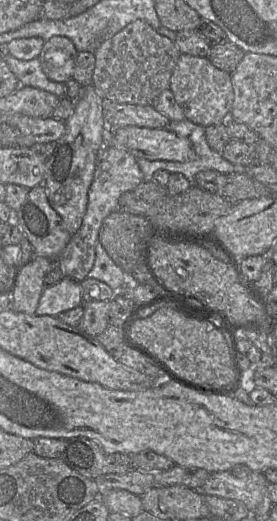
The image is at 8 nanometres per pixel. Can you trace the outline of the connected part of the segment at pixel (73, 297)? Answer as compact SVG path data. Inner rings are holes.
M66 276L55 285L45 286L35 314L57 317L80 305L83 305L80 282Z

